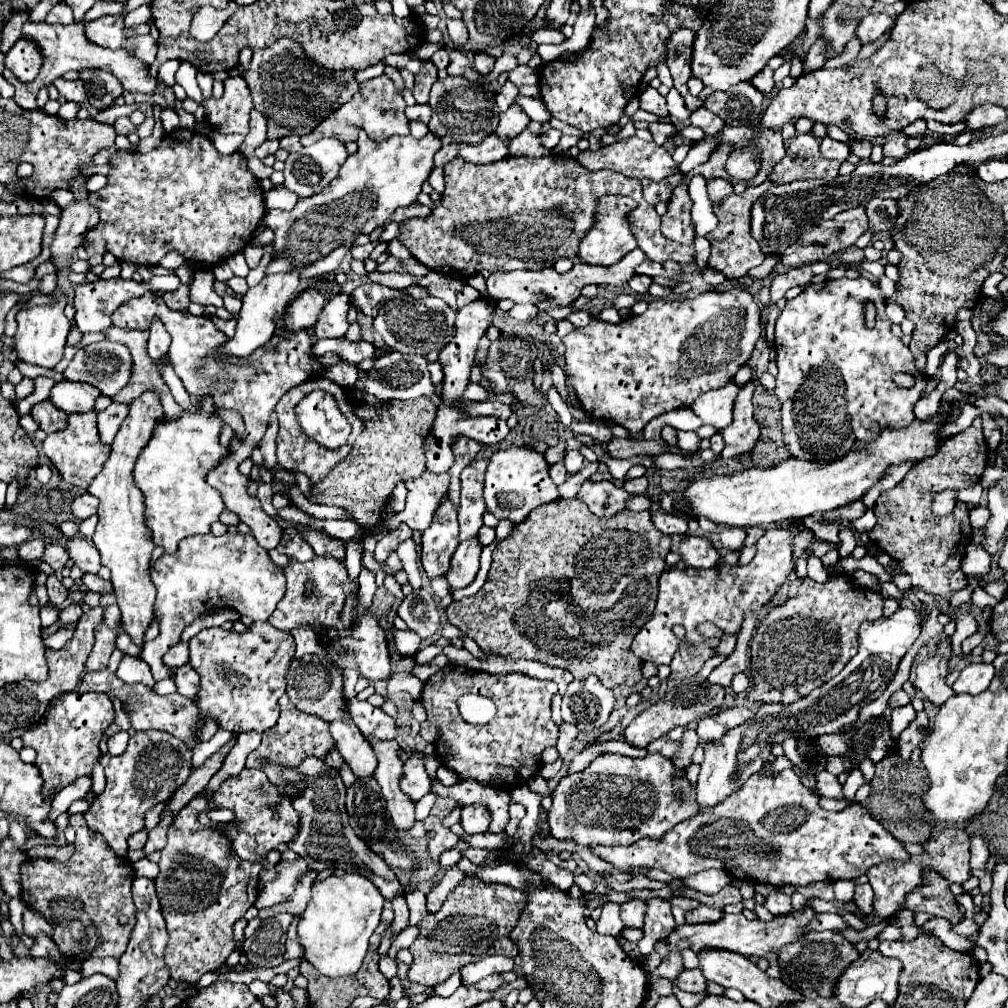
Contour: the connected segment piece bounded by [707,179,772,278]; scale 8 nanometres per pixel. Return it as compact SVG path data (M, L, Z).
M767 179L761 186L749 186L741 196L731 194L731 196L725 198L721 204L715 204L715 206L713 206L713 208L715 208L715 214L717 214L717 218L719 218L719 226L717 226L715 232L707 234L707 240L719 242L721 248L711 252L709 266L715 268L715 270L719 270L719 272L723 272L727 278L741 278L741 276L745 276L751 268L759 266L759 264L765 260L759 244L757 244L757 242L753 240L753 236L749 234L749 222L751 222L751 214L749 214L749 212L751 212L753 202L755 202L765 190L771 188L771 186L771 181Z

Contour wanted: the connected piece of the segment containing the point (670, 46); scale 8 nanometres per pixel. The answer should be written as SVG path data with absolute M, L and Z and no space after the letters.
M679 28L677 32L673 32L667 40L667 66L673 74L675 80L675 88L681 92L681 96L685 98L685 104L691 112L695 112L697 108L703 106L701 98L691 96L687 80L691 78L691 48L693 48L693 40L695 40L695 32L687 30L687 28Z

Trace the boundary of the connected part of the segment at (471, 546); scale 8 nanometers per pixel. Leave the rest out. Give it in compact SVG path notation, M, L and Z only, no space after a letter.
M479 536L475 540L465 540L457 546L453 558L451 558L451 570L447 572L447 580L451 584L451 590L465 588L473 582L477 570L479 570L479 554L483 546L479 544Z

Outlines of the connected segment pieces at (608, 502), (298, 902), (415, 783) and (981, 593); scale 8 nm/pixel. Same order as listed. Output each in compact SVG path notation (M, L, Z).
M585 480L581 482L581 488L577 492L577 498L583 500L595 516L603 516L603 518L609 518L619 510L623 510L627 496L629 494L623 488L617 488L613 482L605 482L605 480L603 482Z
M307 872L307 874L301 878L301 884L297 886L297 890L293 892L293 896L291 896L287 902L259 910L259 918L265 920L265 918L271 918L273 914L279 914L279 912L301 914L301 912L307 908L309 900L311 900L311 886L313 886L315 876L317 876L317 872Z
M411 756L405 762L399 784L401 784L401 792L407 794L413 802L419 802L423 796L431 792L431 778L425 772L425 764L421 756Z
M979 584L979 586L975 586L973 592L971 592L971 604L977 606L977 608L987 608L987 606L995 606L997 600L993 600L993 597L987 594L987 592L981 588L981 584Z

